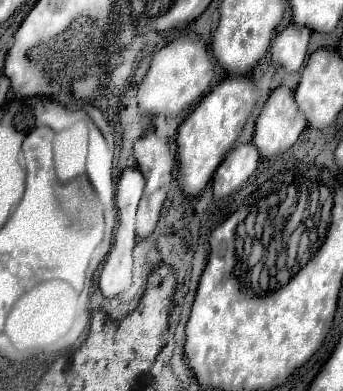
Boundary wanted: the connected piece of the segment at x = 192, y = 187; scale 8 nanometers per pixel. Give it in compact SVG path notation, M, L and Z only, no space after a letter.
M227 77L209 95L205 95L193 113L181 123L177 133L177 159L181 171L181 189L189 199L195 199L213 177L215 169L223 161L223 155L233 147L235 139L245 127L255 101L257 89L249 77Z

